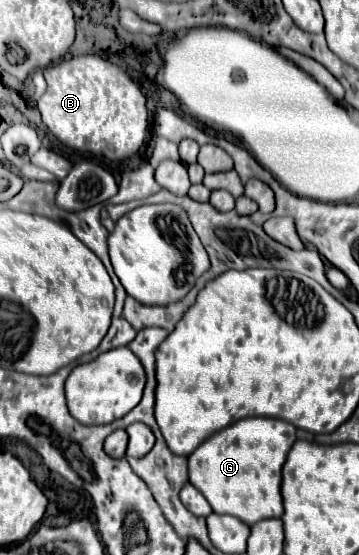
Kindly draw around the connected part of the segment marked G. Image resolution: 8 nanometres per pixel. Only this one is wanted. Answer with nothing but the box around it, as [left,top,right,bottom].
[188,417,296,525]

